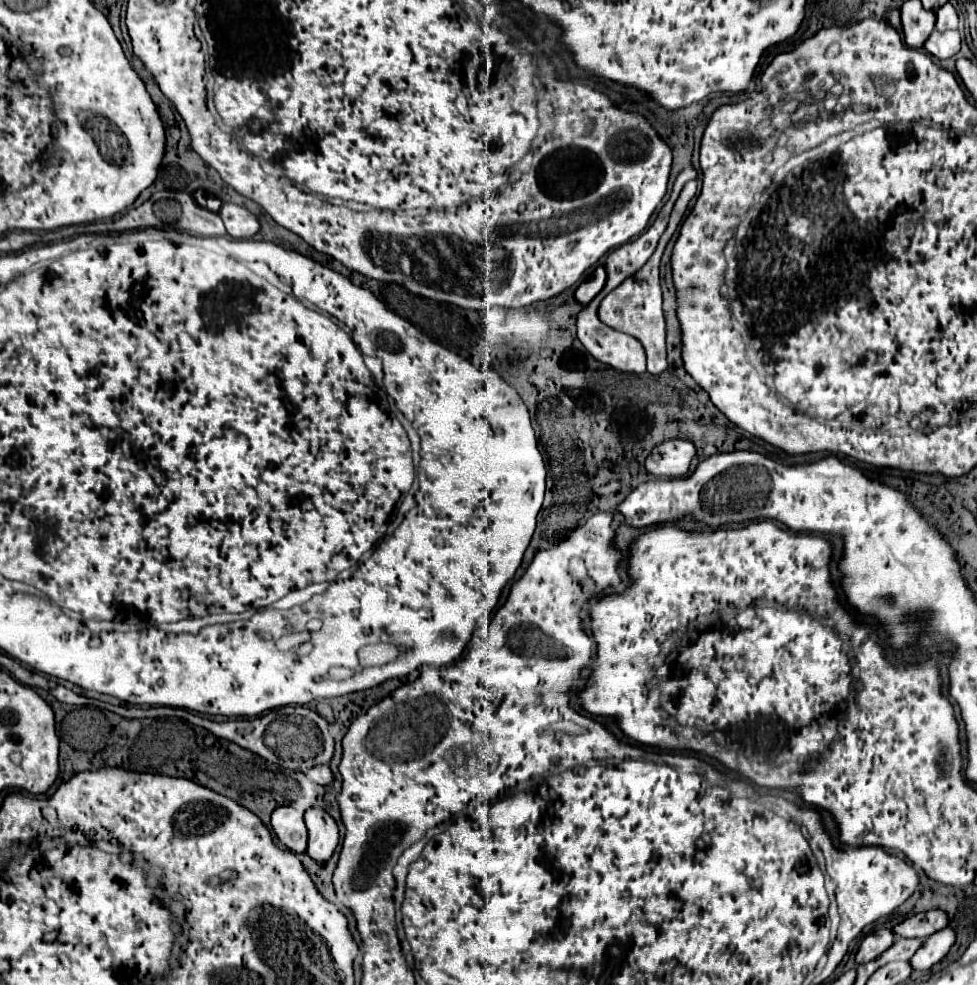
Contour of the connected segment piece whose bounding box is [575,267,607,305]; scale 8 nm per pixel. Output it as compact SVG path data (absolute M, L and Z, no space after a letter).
M597 267L595 273L593 273L593 277L587 279L587 281L583 281L583 283L577 287L577 291L575 291L575 299L577 299L581 305L587 305L587 303L589 303L589 301L603 289L605 279L607 279L605 269L603 269L603 267Z

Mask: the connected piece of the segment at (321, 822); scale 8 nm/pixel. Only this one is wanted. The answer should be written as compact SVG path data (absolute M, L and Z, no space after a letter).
M311 807L305 811L305 825L309 831L307 853L319 863L327 861L339 843L339 827L335 819L325 809Z

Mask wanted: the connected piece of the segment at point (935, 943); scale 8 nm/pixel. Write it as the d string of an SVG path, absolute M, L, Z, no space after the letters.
M951 927L941 929L939 933L933 933L923 943L923 949L919 949L919 953L915 953L915 957L911 959L913 969L929 969L949 953L953 943L955 943L955 931Z

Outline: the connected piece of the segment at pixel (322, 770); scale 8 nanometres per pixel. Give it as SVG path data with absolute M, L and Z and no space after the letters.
M315 765L309 769L309 777L319 785L329 785L333 781L333 773L329 765Z

